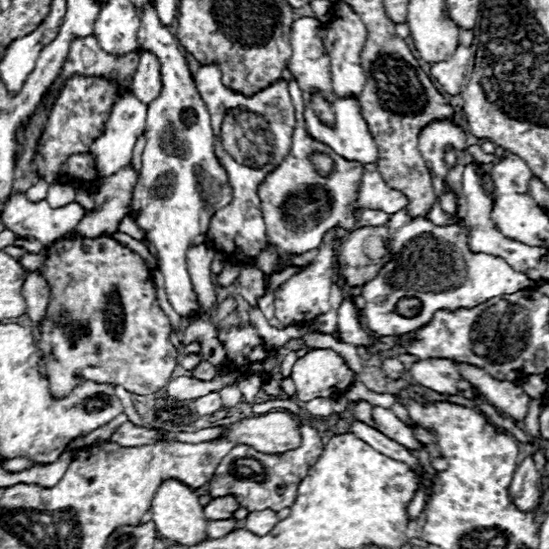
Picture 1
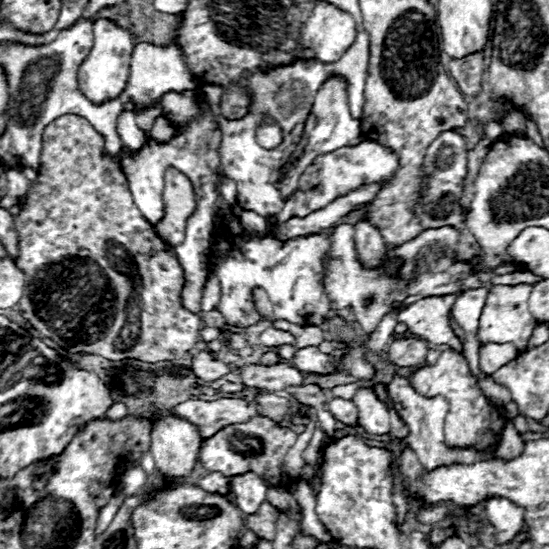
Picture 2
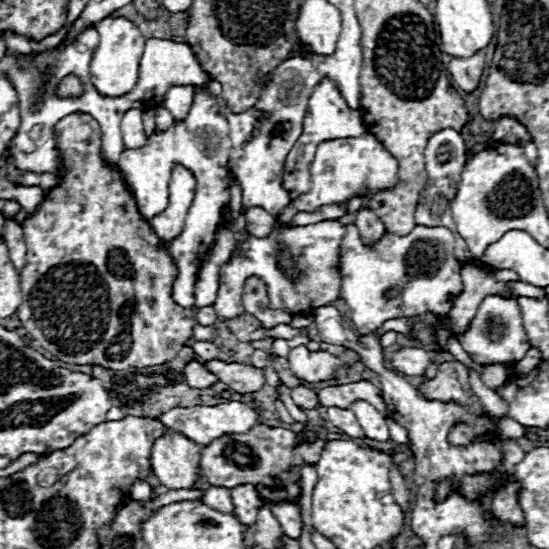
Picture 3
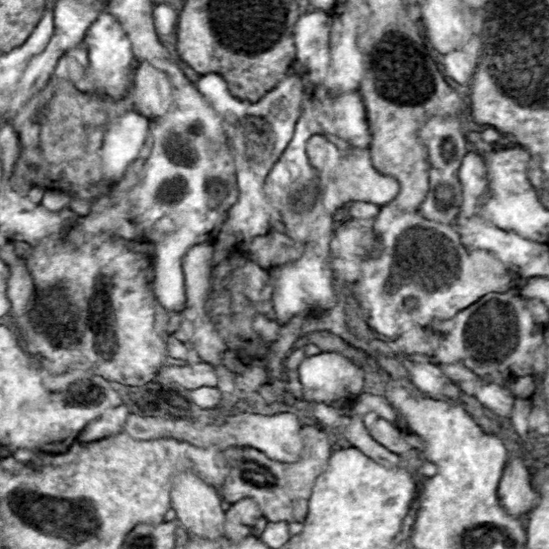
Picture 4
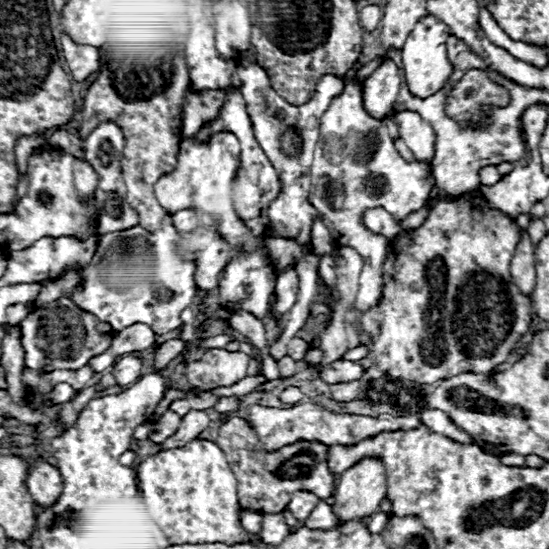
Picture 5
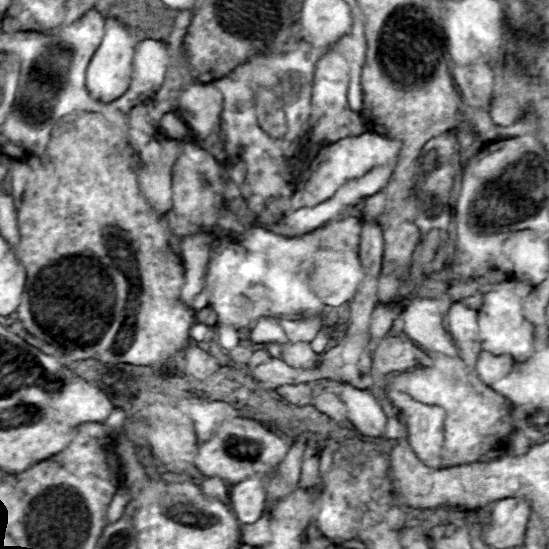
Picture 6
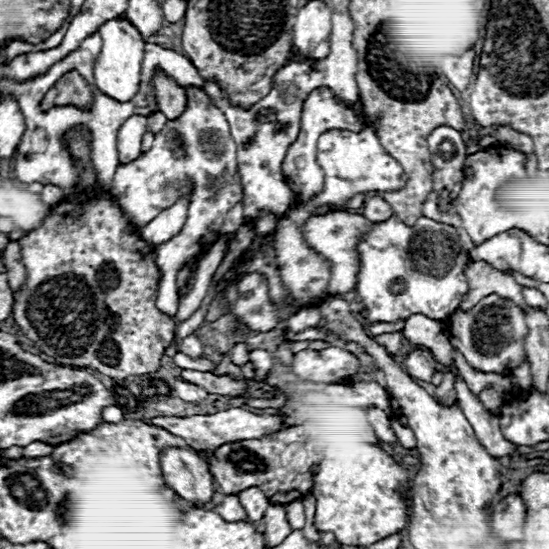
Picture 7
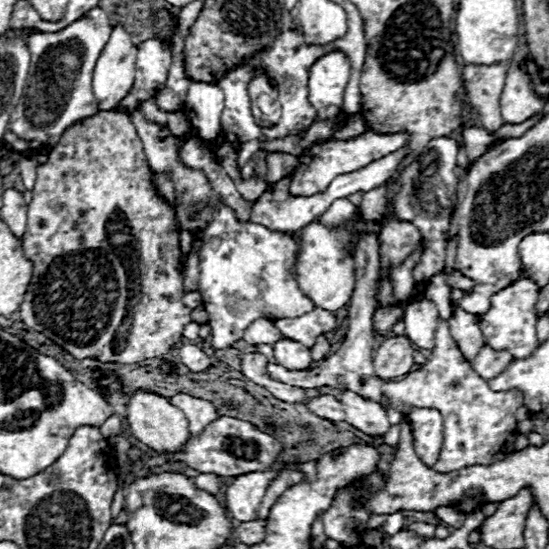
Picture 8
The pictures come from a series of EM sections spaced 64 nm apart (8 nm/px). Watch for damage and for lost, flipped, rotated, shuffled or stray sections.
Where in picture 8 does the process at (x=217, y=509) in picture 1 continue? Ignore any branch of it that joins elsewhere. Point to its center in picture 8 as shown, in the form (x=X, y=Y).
(x=243, y=497)

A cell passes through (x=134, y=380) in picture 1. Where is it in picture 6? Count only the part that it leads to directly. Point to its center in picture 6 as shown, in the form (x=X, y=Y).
(x=105, y=277)

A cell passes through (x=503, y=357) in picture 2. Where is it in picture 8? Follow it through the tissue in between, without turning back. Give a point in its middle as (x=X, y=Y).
(x=489, y=363)

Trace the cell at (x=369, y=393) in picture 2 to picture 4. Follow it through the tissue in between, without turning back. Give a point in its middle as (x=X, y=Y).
(x=388, y=435)

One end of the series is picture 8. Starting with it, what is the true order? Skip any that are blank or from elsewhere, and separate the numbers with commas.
8, 6, 2, 3, 7, 5, 4, 1

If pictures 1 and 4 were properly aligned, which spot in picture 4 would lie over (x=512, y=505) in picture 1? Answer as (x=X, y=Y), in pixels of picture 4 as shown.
(x=500, y=501)

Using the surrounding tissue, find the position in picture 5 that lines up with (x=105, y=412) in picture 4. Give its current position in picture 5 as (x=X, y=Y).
(x=442, y=416)

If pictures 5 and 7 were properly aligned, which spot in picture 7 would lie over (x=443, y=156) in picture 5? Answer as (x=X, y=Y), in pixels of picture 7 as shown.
(x=100, y=168)

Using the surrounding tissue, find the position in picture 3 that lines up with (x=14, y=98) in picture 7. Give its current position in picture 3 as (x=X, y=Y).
(x=12, y=97)

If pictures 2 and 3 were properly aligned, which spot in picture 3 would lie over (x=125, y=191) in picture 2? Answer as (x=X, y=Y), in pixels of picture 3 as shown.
(x=132, y=185)

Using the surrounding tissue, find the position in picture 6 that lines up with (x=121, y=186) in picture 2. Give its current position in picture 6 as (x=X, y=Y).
(x=128, y=180)

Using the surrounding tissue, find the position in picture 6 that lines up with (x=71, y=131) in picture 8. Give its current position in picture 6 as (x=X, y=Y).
(x=63, y=132)

